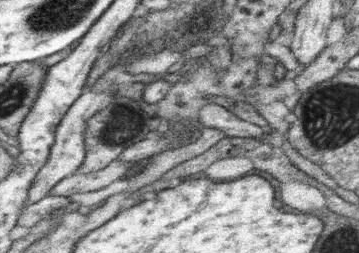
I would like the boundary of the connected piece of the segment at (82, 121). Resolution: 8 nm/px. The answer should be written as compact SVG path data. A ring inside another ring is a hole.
M112 85L106 92L90 92L86 90L72 105L68 111L62 116L60 123L56 128L55 142L50 148L50 154L46 165L37 171L36 177L31 183L28 190L27 200L25 205L29 206L40 199L44 199L51 193L51 189L59 182L65 179L66 176L75 173L77 169L84 163L86 157L86 144L84 139L85 125L88 119L94 114L100 112L103 107L112 103L114 95L112 92L116 90L116 85Z

